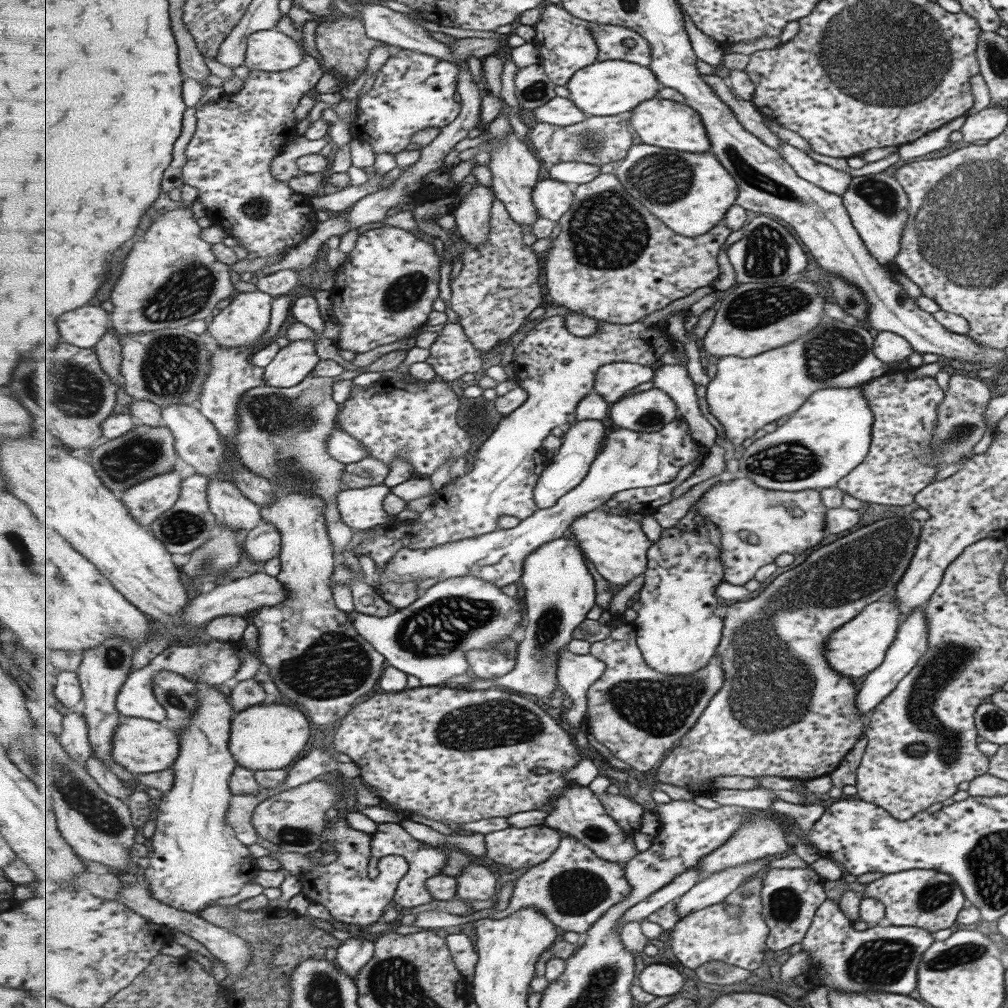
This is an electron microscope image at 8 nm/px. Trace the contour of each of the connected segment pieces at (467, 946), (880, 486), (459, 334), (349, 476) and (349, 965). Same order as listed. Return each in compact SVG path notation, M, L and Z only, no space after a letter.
M463 933L445 934L445 939L447 939L447 945L451 949L459 971L463 973L465 980L471 984L475 978L476 966L480 959L478 950L475 950L475 942Z
M913 367L902 370L889 369L883 375L862 383L862 398L873 412L869 448L858 466L836 483L838 489L846 492L849 496L853 496L853 498L857 498L857 500L883 506L894 506L899 509L906 504L911 504L914 496L931 483L937 470L939 470L935 461L931 461L933 458L931 436L933 436L933 426L937 424L935 408L947 400L933 377L914 375L912 373L914 369Z
M447 323L439 332L427 362L435 368L440 379L456 385L461 376L469 372L475 374L483 368L481 352L460 323Z
M367 457L361 462L347 465L343 474L343 483L350 489L360 489L385 484L391 468L385 461Z
M351 936L337 949L335 964L355 979L375 954L375 942L364 936Z

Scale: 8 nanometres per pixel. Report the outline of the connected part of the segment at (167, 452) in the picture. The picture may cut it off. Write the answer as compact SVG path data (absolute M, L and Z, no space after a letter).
M138 424L125 436L108 440L87 455L94 467L99 468L97 472L103 483L113 492L115 490L125 492L145 480L175 469L177 456L180 455L175 448L175 436L172 430L167 426L147 426L147 424Z

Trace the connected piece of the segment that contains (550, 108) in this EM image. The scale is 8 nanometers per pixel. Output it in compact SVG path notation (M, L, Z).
M555 96L547 104L535 108L533 112L539 122L555 124L556 126L580 124L583 120L587 120L590 117L581 108L577 107L575 102L569 99L569 97L561 96Z

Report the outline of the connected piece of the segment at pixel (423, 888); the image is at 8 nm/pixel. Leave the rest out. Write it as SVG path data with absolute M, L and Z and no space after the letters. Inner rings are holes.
M381 823L374 836L371 846L373 856L371 856L370 860L369 876L373 878L379 876L377 864L379 864L379 860L383 856L391 856L391 854L403 856L409 864L409 869L398 882L394 901L404 911L413 908L413 906L421 906L421 904L433 902L436 898L429 891L428 882L433 876L439 876L439 874L443 873L445 862L449 860L449 853L445 853L445 849L441 845L431 846L421 842L421 840L415 840L400 823Z

